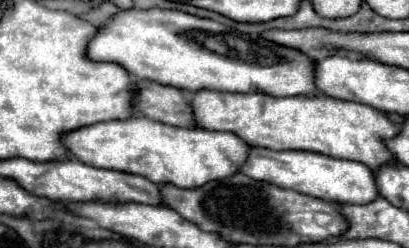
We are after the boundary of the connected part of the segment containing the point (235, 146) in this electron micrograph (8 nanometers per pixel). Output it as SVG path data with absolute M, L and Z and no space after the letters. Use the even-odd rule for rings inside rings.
M135 116L129 120L99 122L63 136L71 156L97 168L115 168L155 180L155 184L173 184L179 188L199 188L211 180L223 180L241 170L251 146L233 132L213 132L203 128L173 128Z

